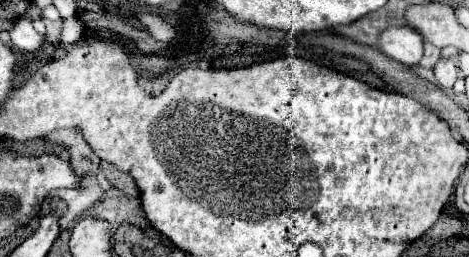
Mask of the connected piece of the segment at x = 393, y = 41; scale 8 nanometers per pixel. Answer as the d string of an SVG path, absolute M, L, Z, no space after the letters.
M389 28L379 38L379 50L393 60L405 64L405 66L417 66L423 58L423 36L419 36L413 28Z

